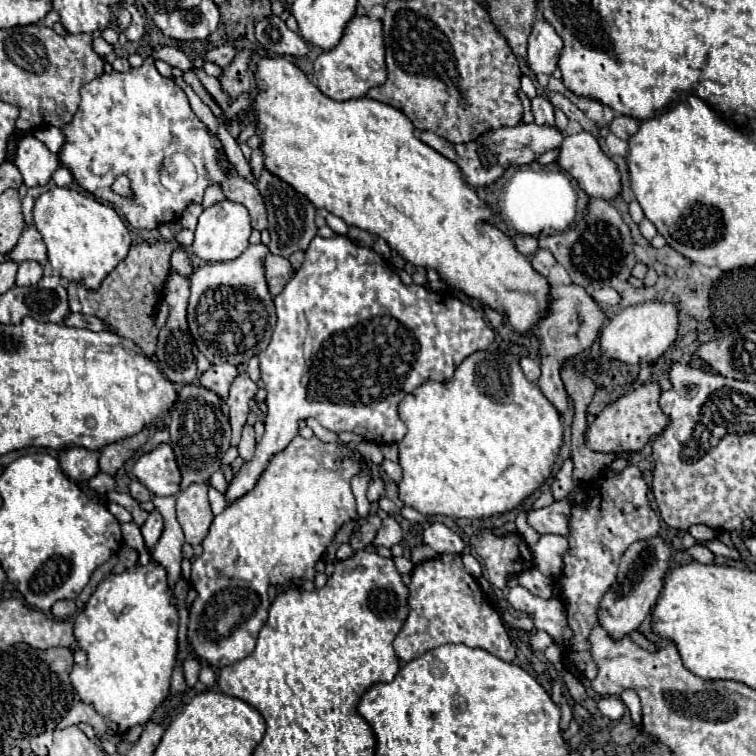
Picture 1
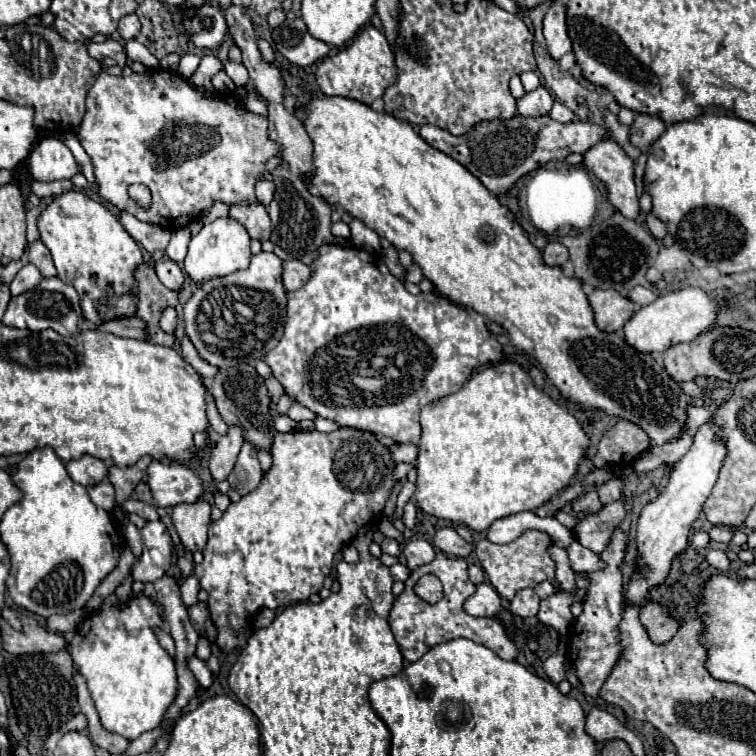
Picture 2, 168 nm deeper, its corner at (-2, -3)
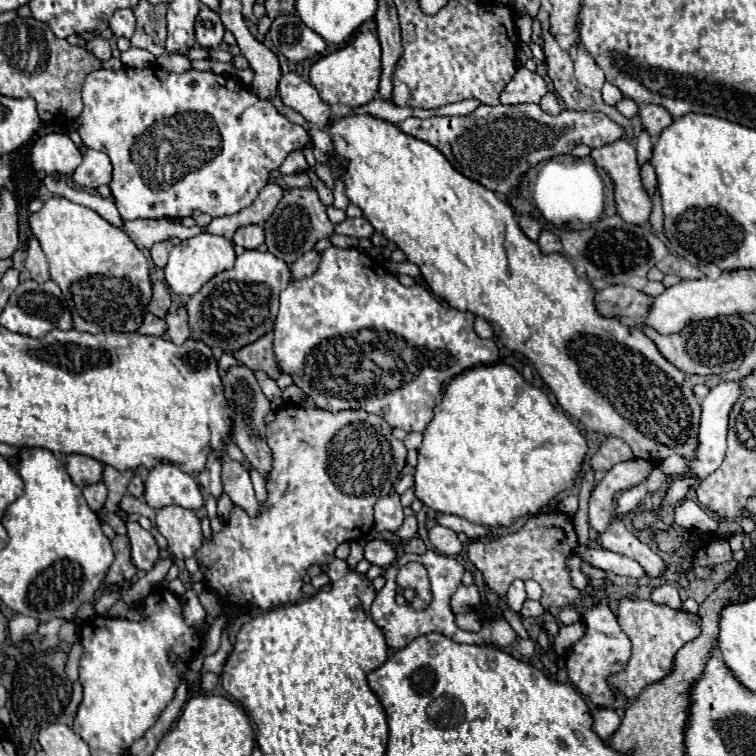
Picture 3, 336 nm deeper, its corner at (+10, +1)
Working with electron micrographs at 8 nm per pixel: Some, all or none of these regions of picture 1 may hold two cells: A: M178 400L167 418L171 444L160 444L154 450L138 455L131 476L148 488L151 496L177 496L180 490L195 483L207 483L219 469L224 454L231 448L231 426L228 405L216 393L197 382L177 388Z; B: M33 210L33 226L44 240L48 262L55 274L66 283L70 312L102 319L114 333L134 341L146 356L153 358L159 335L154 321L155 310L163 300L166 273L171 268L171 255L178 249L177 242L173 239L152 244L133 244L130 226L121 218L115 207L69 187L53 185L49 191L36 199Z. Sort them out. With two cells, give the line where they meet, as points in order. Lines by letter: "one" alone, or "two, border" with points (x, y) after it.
A: two, border (171, 444), (175, 461), (181, 474), (181, 489)
B: two, border (132, 243), (127, 250), (127, 254), (95, 290), (86, 289), (72, 281), (66, 283)

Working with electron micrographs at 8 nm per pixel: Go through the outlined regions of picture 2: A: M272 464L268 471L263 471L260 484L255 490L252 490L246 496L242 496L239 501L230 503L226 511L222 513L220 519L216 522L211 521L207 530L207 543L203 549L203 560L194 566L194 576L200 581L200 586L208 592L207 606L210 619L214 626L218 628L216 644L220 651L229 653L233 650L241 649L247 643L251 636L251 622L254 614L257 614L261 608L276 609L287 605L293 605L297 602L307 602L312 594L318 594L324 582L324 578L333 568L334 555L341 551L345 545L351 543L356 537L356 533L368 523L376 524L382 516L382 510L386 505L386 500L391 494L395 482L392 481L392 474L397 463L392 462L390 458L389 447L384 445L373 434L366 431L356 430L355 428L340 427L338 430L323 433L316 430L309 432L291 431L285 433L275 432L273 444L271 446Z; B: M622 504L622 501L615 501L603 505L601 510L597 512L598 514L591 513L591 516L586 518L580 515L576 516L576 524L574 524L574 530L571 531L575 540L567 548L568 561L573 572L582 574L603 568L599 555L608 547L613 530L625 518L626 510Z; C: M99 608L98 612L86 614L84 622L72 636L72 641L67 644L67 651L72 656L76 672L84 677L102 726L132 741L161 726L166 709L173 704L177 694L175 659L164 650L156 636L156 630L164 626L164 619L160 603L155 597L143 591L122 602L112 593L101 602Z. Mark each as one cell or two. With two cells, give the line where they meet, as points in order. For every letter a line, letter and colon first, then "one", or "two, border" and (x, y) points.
A: one
B: two, border (575, 540), (587, 547), (599, 554)
C: one

